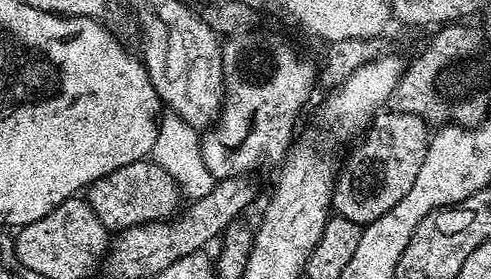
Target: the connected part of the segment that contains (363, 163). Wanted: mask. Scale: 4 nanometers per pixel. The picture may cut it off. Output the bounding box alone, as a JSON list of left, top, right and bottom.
[332,113,431,224]

